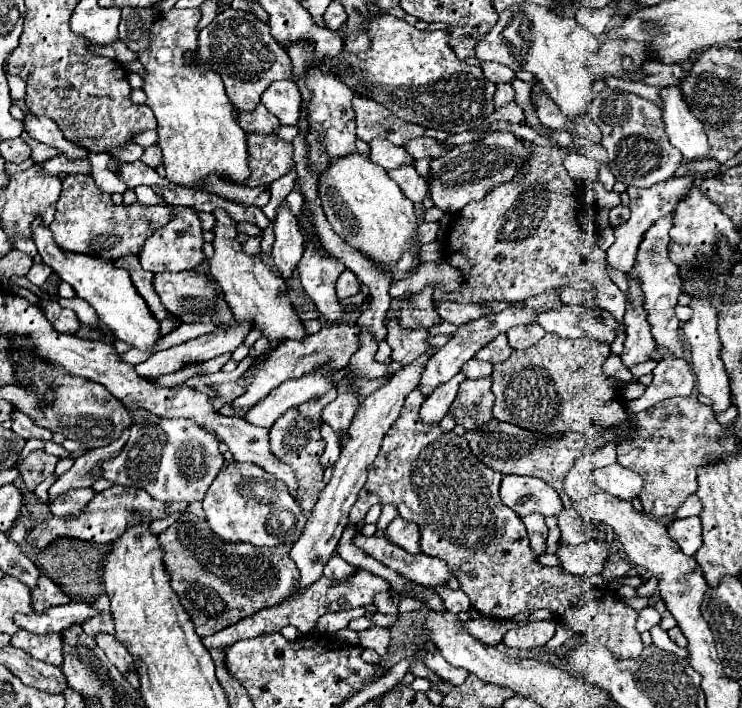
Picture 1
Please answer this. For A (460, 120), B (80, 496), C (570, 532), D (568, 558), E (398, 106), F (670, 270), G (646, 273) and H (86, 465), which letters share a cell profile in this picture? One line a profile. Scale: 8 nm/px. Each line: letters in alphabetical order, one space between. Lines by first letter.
A E
B
C
D
F G
H

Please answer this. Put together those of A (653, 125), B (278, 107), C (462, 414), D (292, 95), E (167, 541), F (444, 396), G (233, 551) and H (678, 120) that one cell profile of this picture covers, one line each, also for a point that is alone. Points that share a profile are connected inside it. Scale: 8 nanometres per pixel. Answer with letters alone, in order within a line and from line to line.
A
B D
C
E G
F
H

